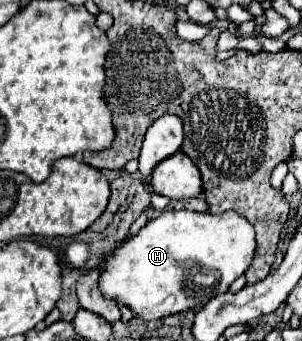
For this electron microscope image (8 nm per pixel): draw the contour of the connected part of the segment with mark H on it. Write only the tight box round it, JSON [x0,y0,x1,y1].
[100,210,256,320]

